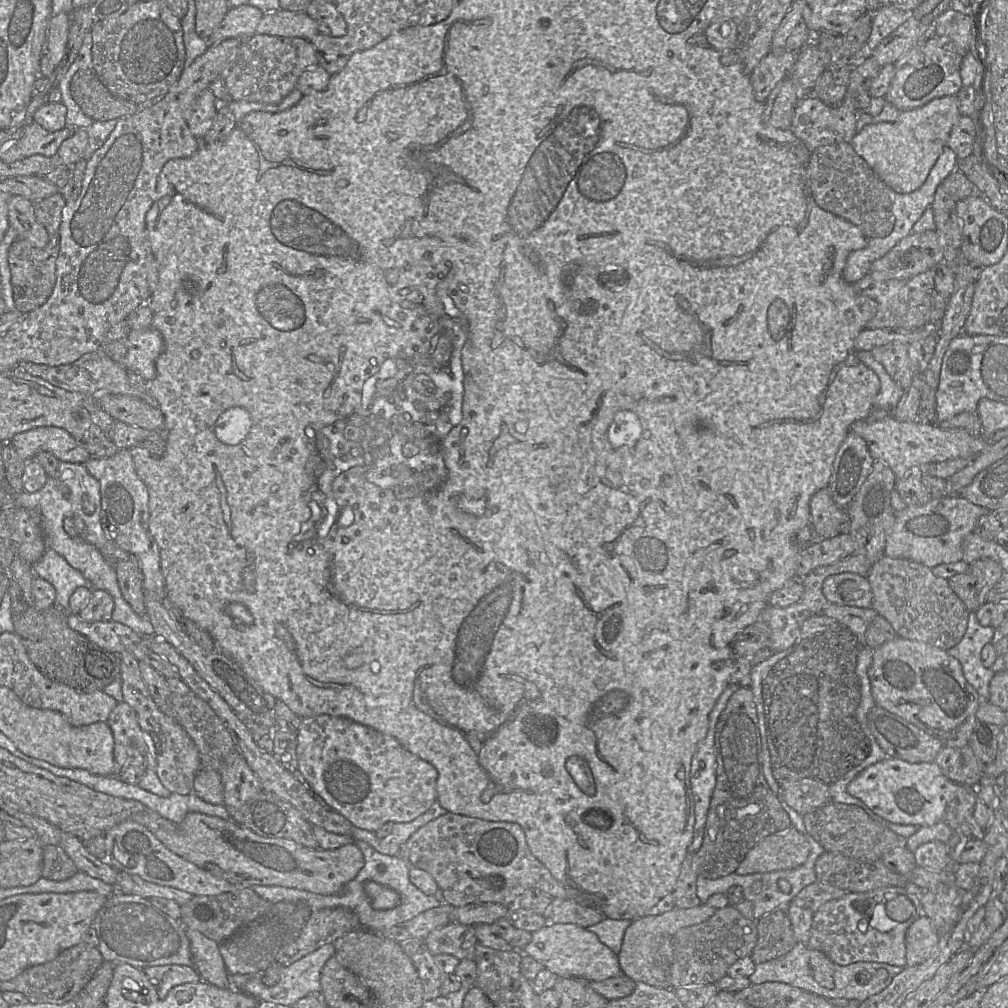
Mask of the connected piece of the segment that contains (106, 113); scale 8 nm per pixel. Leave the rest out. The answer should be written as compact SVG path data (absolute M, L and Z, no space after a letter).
M93 68L74 73L71 91L75 106L94 122L118 119L138 111L136 104L112 95Z

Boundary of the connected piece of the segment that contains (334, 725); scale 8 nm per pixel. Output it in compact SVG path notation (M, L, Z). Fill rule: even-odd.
M328 714L302 718L296 751L299 769L312 792L360 829L376 832L388 822L410 822L436 802L438 772L432 764L408 751L394 737L351 719Z

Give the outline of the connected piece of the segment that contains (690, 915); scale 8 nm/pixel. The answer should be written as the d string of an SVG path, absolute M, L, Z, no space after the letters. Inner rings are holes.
M701 904L695 908L674 908L663 914L648 915L633 920L624 933L618 954L621 972L635 982L670 989L669 970L673 962L672 938L680 929L706 921L716 910L718 909Z

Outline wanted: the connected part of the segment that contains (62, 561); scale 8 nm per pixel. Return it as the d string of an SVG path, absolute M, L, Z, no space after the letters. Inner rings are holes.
M60 461L57 475L48 477L38 491L21 491L15 494L14 503L20 507L37 511L41 516L41 526L47 549L33 564L35 576L51 583L56 590L56 606L70 613L69 599L79 587L87 587L108 592L114 600L112 621L130 627L139 635L153 635L154 628L147 616L137 615L123 598L114 564L120 553L117 546L106 536L101 524L101 494L99 481L81 463ZM83 496L88 496L95 506L93 514L88 514L83 505ZM66 517L79 517L85 523L85 532L70 536L64 529Z

